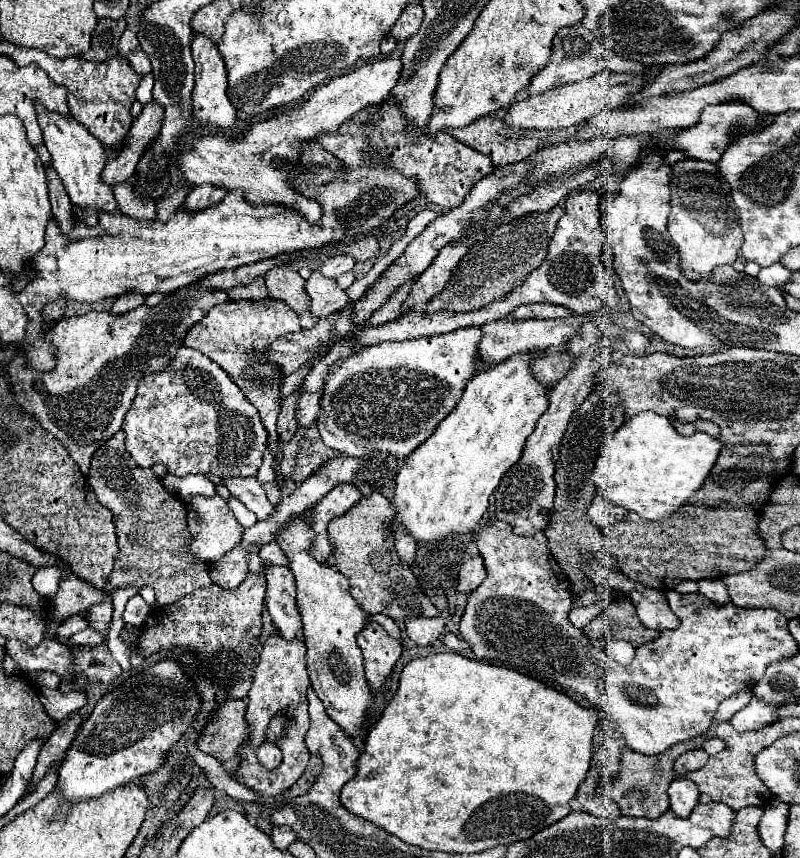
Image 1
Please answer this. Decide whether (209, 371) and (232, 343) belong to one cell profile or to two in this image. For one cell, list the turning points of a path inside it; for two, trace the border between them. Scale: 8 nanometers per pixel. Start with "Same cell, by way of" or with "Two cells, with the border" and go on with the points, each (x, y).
Two cells, with the border (184, 345), (187, 348), (198, 350), (207, 355), (229, 374), (233, 382), (244, 392), (247, 400), (259, 411), (261, 422), (266, 428)

